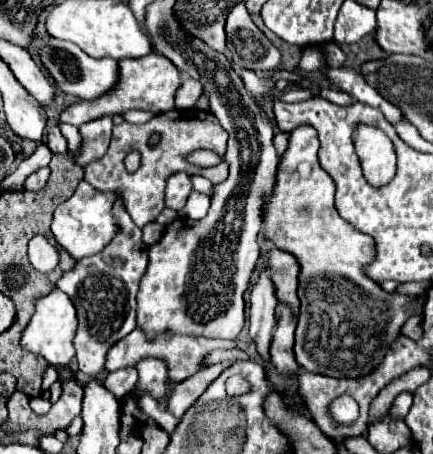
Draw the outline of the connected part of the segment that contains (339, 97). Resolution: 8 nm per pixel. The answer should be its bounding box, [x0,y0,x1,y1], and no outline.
[320,89,352,105]

